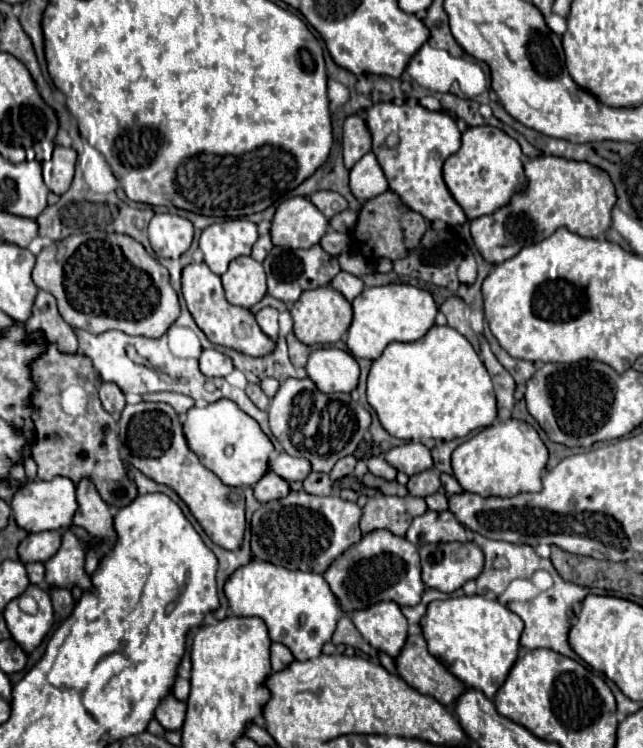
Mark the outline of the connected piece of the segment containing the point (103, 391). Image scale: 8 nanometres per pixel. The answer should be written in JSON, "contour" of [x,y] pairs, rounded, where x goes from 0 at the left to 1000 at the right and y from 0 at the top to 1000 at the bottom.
{"contour":[[[157,511],[154,516],[154,532],[157,540],[166,551],[188,551],[194,545],[194,527],[188,524],[188,519],[176,511]]]}

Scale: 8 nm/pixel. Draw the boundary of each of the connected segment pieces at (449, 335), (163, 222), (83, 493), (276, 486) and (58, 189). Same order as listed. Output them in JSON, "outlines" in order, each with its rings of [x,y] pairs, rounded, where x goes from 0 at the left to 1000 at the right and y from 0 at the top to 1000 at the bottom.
{"outlines":[[[[673,436],[649,457],[608,457],[596,473],[577,487],[571,503],[571,537],[589,556],[593,570],[624,588],[705,588],[720,586],[733,575],[760,570],[773,556],[770,524],[757,492],[729,460],[729,455],[698,436]]],[[[241,286],[232,297],[232,324],[253,345],[278,345],[300,324],[300,299],[275,286]]],[[[129,642],[120,650],[120,684],[114,690],[117,703],[129,703],[145,719],[154,719],[154,725],[176,730],[182,722],[179,706],[176,706],[176,687],[170,684],[170,676],[145,658],[145,647],[138,642]]],[[[418,628],[418,631],[393,650],[393,655],[397,655],[397,666],[400,666],[403,671],[421,671],[421,668],[440,666],[440,663],[449,660],[449,644]]],[[[89,195],[82,201],[81,213],[65,218],[65,235],[73,251],[86,259],[101,259],[114,241],[117,230],[117,201]]]]}

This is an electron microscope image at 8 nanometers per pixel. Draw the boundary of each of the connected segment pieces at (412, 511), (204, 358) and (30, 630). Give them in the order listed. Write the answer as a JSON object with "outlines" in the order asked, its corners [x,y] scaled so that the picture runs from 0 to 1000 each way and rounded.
{"outlines":[[[[636,663],[636,701],[639,701],[639,695],[645,690],[655,690],[661,682],[664,682],[664,676],[661,676],[661,668],[658,666]]],[[[316,468],[309,476],[309,492],[319,503],[353,503],[362,497],[362,484],[341,468]]],[[[45,783],[39,794],[51,797],[54,802],[67,802],[67,816],[61,816],[54,824],[45,824],[30,816],[26,802],[17,802],[11,813],[5,816],[5,824],[20,856],[39,872],[51,872],[82,837],[82,810],[79,810],[79,797],[73,794],[73,789],[64,789],[61,783]]]]}

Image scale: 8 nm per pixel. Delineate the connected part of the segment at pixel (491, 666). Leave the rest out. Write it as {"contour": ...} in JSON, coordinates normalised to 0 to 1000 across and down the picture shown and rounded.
{"contour":[[[714,797],[698,802],[673,802],[655,829],[658,850],[667,872],[726,920],[751,925],[767,936],[773,920],[785,912],[807,872],[807,850],[813,829],[788,810],[751,797]]]}

